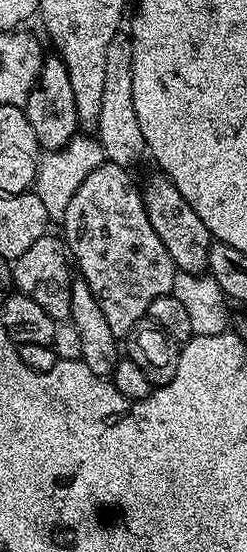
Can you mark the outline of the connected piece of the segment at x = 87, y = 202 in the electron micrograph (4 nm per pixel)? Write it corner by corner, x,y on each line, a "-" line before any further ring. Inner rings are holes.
104,161
103,165
89,172
81,188
73,192
73,200
69,200
69,208
65,208
61,219
61,237
67,244
74,269
78,277
89,284
89,292
97,298
97,305
101,307
116,340
126,339
127,333
147,318
149,304
153,304
157,296
165,296
176,289
175,265
169,252
165,252
165,244
161,244
157,232
153,232
153,224
149,224
140,183
135,183
130,173
132,171
126,166

